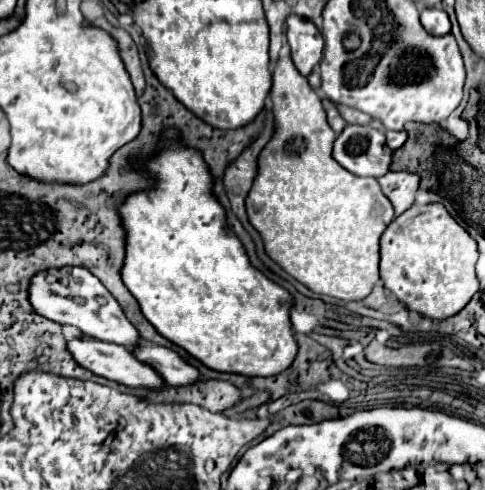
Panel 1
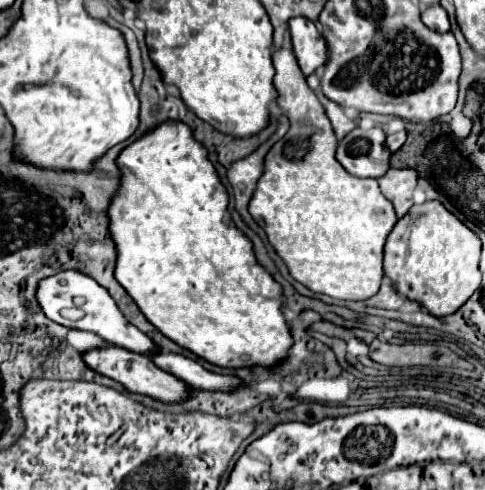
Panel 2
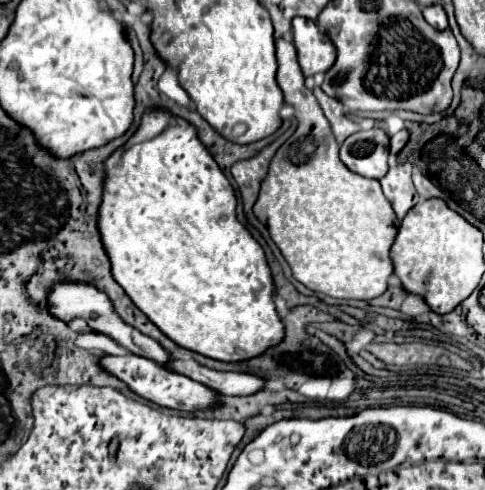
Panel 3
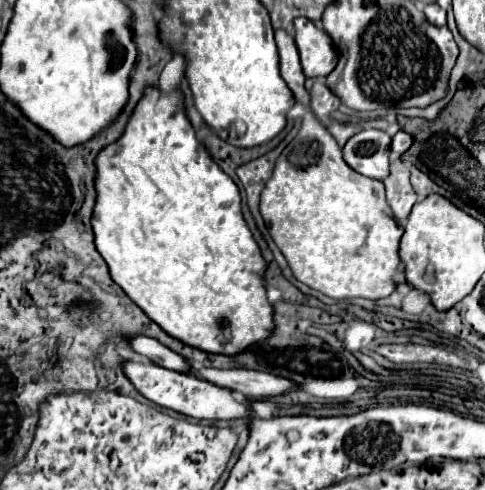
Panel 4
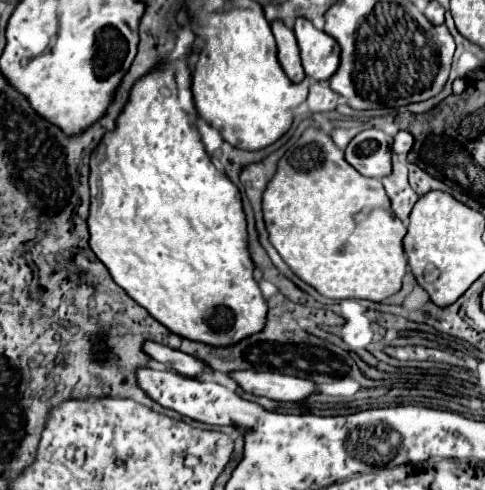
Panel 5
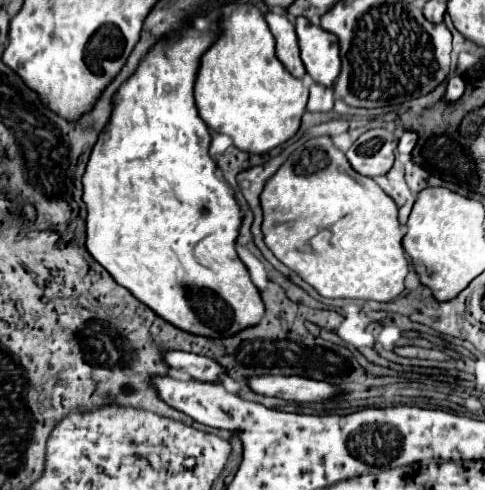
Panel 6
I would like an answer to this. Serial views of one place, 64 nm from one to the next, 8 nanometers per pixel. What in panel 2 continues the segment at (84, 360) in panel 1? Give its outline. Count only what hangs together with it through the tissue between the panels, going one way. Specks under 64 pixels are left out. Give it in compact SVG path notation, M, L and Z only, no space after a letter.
M110 346L104 350L88 350L84 354L84 360L92 370L96 370L98 374L104 374L112 380L118 380L120 384L124 384L124 388L128 392L134 392L134 394L144 394L144 396L150 396L150 398L166 402L166 404L184 402L192 394L192 386L184 384L184 380L172 376L170 372L160 370L148 356L140 356L140 354L128 352L128 350L118 348L118 346Z

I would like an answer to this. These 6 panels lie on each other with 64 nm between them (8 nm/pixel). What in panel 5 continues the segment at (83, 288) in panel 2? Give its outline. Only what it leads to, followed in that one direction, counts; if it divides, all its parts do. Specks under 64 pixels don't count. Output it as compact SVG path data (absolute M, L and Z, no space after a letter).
M146 342L144 352L150 354L152 360L162 362L168 368L174 368L182 376L196 378L198 374L202 374L208 368L208 364L204 360L200 360L200 358L196 360L196 356L188 356L188 354L184 354L180 350L172 350L172 348L160 346L156 342Z

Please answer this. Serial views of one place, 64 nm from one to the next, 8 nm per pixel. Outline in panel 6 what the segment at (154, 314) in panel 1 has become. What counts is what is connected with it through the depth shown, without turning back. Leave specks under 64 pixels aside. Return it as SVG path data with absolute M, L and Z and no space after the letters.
M218 12L218 16L212 20L214 26L210 26L210 30L198 30L192 24L192 18L184 20L184 26L176 32L172 32L170 36L158 40L156 44L152 44L152 48L146 52L146 56L140 60L136 72L120 86L120 90L114 94L112 100L112 114L108 124L104 126L104 130L98 136L98 142L92 148L84 178L82 178L82 200L88 208L88 238L86 238L86 248L92 254L92 258L102 264L112 278L128 288L140 302L144 302L148 308L152 308L154 312L158 312L160 318L168 320L170 324L176 324L178 328L184 328L186 332L196 332L196 334L204 334L204 336L212 336L212 338L220 338L220 336L230 336L236 334L236 330L246 328L246 324L258 324L260 316L264 314L264 304L260 298L260 290L252 284L246 266L240 262L236 250L234 250L234 240L238 236L238 228L240 228L240 208L238 202L234 200L234 196L230 194L230 188L224 180L220 180L216 176L216 162L210 156L210 140L212 134L206 128L206 124L202 122L202 118L198 116L198 110L194 106L194 84L196 84L196 74L200 68L200 58L204 56L204 52L212 46L212 42L220 36L216 32L216 20L222 16L222 12Z

